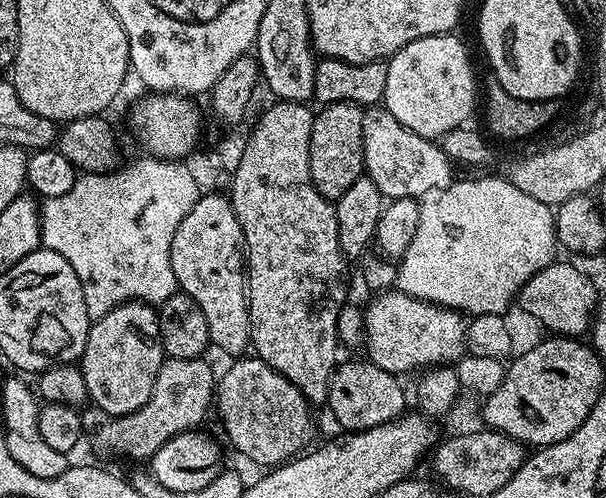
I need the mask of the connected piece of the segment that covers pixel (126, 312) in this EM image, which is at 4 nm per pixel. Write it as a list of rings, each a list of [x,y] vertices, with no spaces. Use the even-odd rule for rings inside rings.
[[[122,303],[117,305],[117,309],[109,309],[109,313],[105,313],[105,317],[94,320],[89,329],[89,337],[85,341],[85,349],[83,350],[82,359],[78,360],[78,367],[82,369],[85,377],[85,389],[87,390],[87,398],[93,404],[96,403],[101,410],[104,411],[104,416],[114,417],[116,415],[131,415],[137,409],[141,409],[141,405],[145,405],[145,401],[149,401],[149,393],[153,393],[153,385],[157,381],[157,373],[161,369],[164,361],[163,342],[161,341],[161,333],[159,332],[159,312],[150,303]]]

